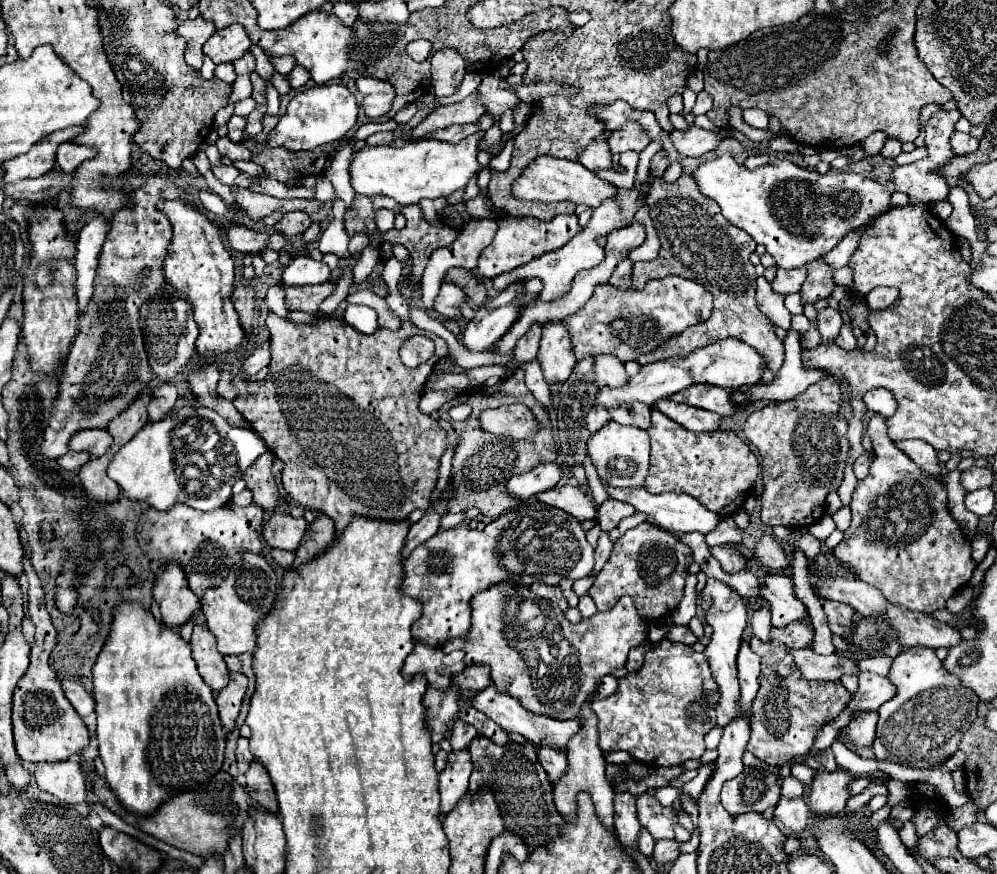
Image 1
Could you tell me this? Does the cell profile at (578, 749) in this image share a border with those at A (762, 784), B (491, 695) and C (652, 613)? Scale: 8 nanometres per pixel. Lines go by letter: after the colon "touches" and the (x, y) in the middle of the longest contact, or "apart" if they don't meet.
A: apart
B: touches (575, 734)
C: apart

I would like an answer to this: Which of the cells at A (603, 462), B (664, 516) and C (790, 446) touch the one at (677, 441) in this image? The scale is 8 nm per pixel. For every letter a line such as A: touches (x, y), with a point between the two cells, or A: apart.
A: touches (649, 457)
B: touches (686, 494)
C: touches (749, 444)

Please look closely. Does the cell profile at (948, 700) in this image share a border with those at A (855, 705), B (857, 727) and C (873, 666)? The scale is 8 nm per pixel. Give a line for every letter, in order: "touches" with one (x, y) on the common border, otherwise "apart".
A: touches (889, 698)
B: touches (875, 729)
C: touches (890, 667)

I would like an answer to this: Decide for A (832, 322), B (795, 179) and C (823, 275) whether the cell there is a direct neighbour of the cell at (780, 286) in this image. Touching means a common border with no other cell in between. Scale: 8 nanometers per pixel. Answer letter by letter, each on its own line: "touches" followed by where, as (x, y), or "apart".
A: apart
B: touches (790, 268)
C: touches (805, 280)

